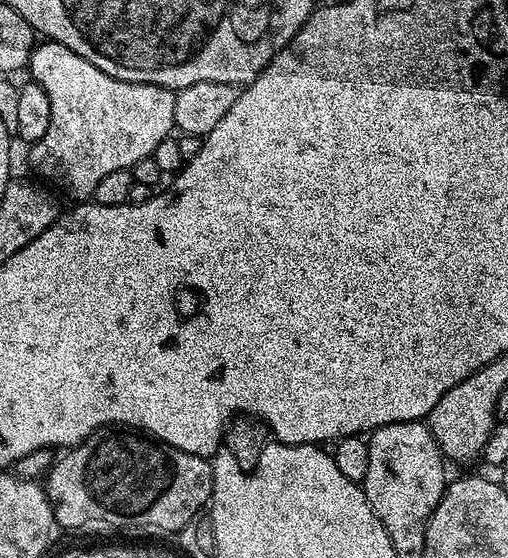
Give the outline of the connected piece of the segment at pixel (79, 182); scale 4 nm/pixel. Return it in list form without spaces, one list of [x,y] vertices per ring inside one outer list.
[[[53,42],[39,43],[30,56],[29,72],[29,79],[39,84],[44,94],[48,94],[48,102],[52,102],[48,134],[29,145],[30,164],[43,176],[41,179],[47,185],[55,184],[68,195],[78,196],[74,198],[93,197],[96,182],[100,182],[100,178],[112,174],[112,170],[131,169],[141,159],[153,157],[156,146],[160,146],[160,142],[164,142],[175,131],[176,102],[171,89],[112,78],[104,74],[104,70],[92,66],[92,62],[80,58],[80,54],[68,50],[68,46]]]

